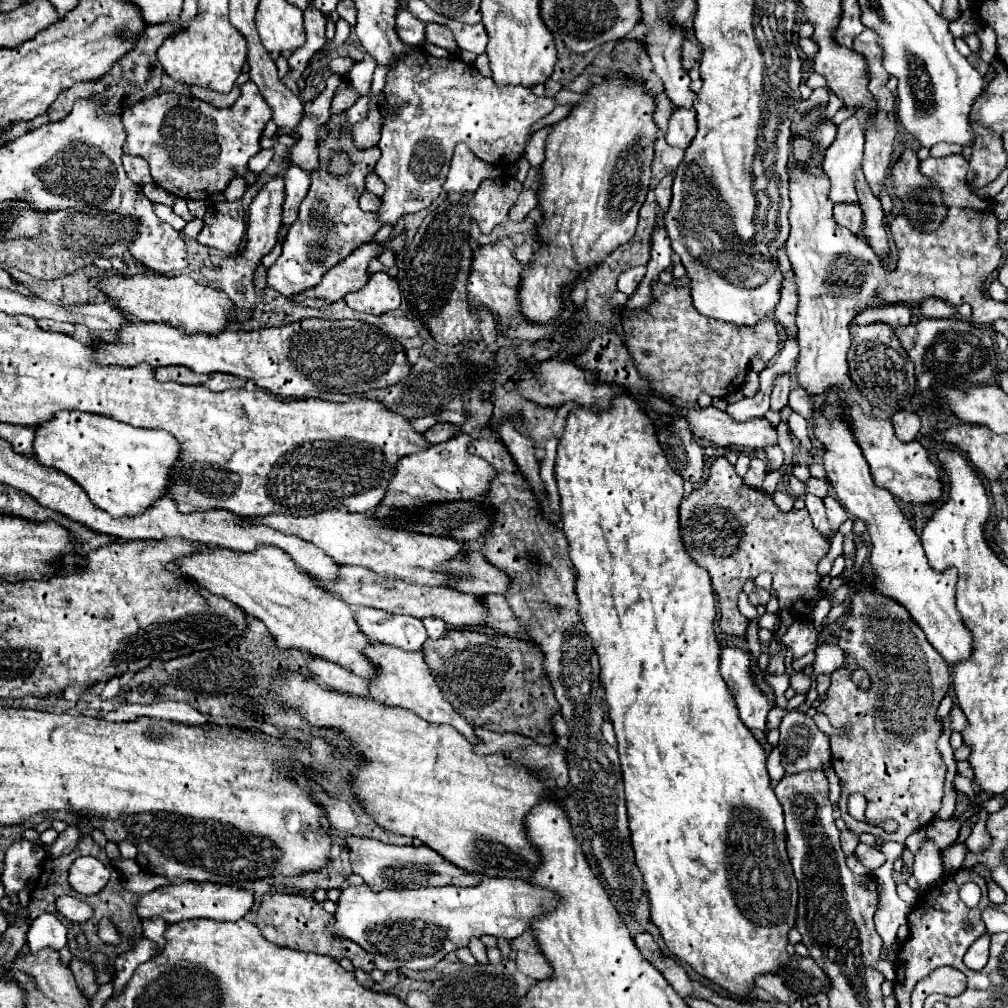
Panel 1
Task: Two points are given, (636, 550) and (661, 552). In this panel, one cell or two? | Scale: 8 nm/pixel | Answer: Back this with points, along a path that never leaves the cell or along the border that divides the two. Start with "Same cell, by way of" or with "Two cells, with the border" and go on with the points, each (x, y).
Same cell, by way of (654, 547)

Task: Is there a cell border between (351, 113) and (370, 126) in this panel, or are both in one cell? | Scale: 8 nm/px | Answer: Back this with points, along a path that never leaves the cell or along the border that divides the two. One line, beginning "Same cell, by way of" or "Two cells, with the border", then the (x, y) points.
Two cells, with the border (352, 126), (356, 125), (358, 122), (361, 122), (368, 115), (368, 110), (370, 107), (370, 96)

